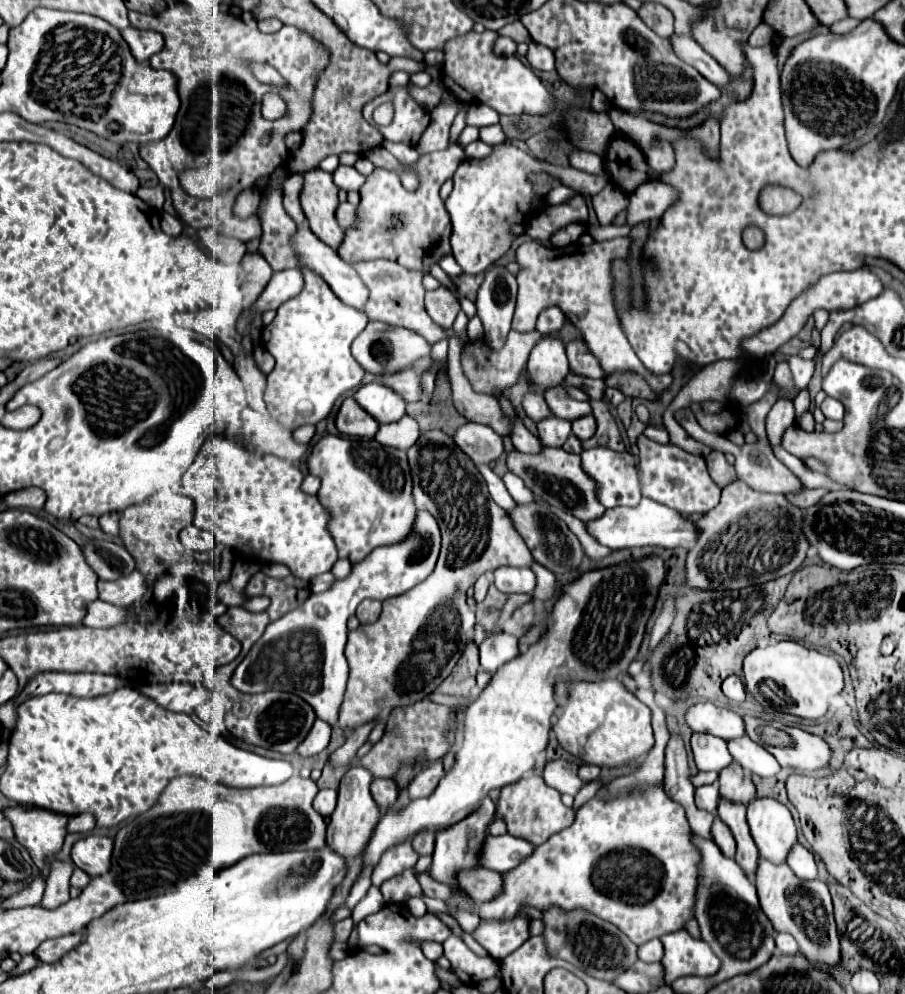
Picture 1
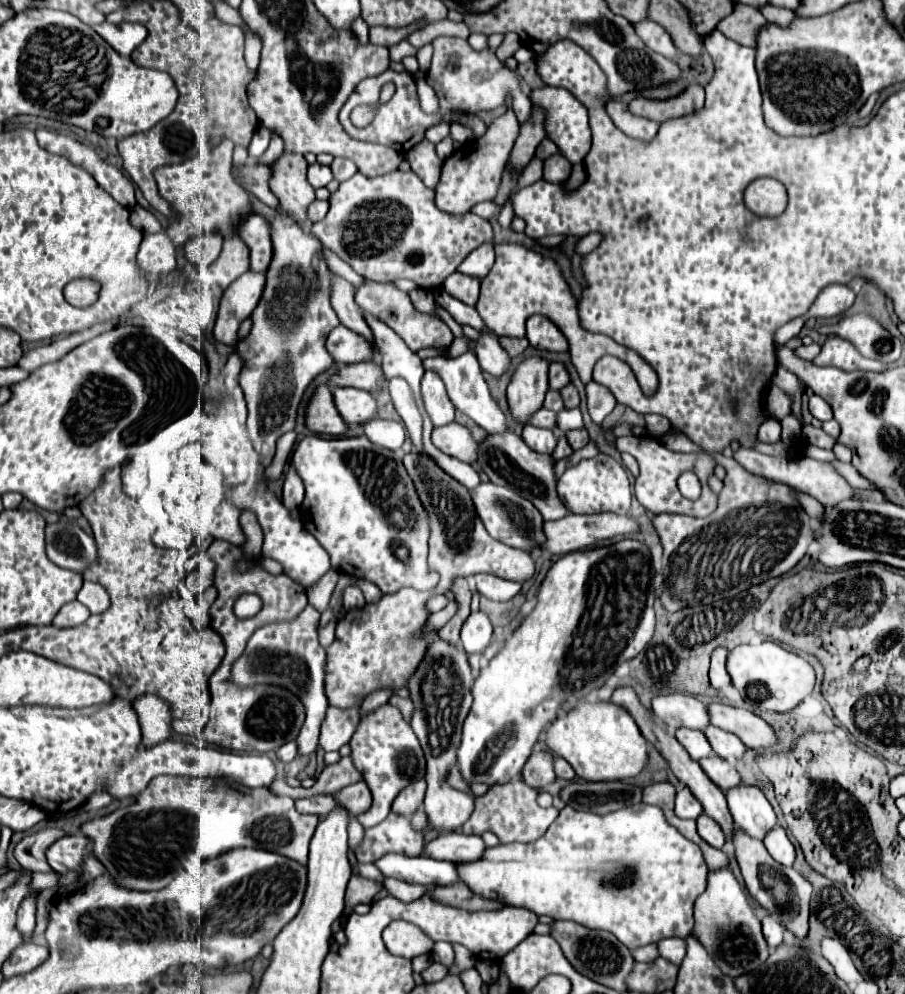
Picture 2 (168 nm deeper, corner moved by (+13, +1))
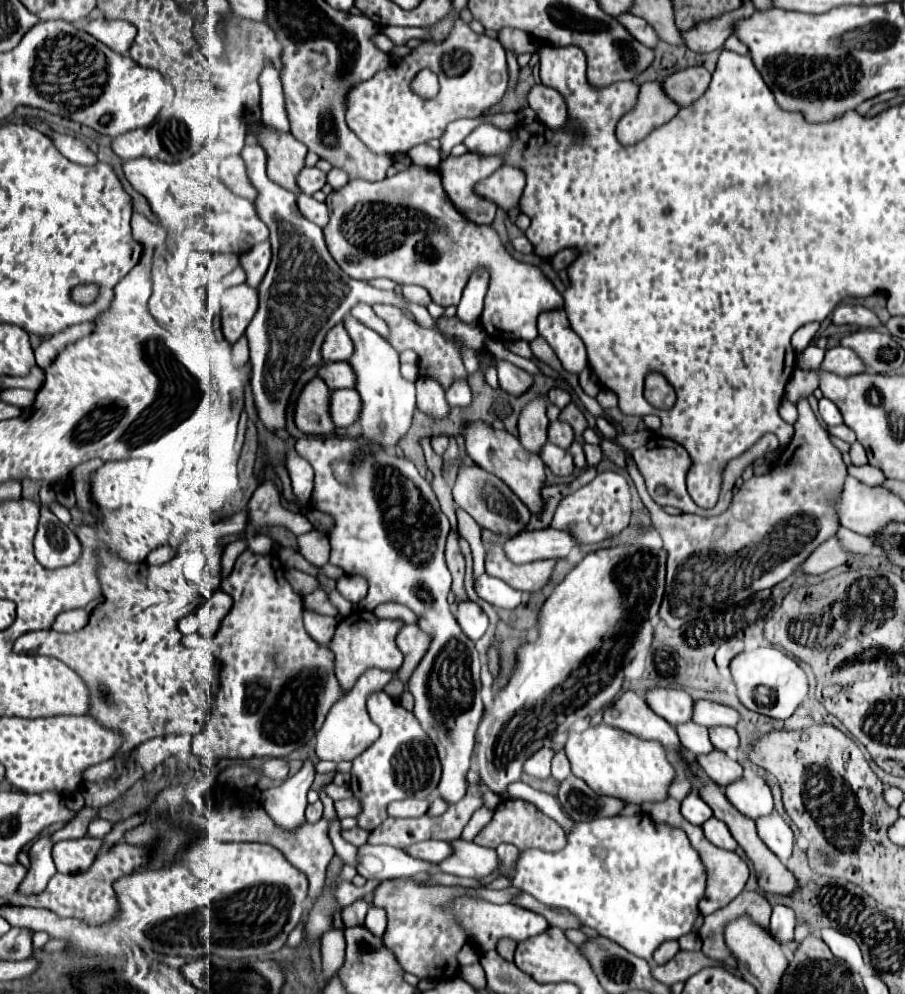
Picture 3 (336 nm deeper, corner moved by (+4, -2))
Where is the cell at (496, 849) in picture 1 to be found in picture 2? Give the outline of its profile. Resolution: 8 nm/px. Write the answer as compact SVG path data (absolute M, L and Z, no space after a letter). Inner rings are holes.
M461 831L439 835L433 839L425 851L433 859L445 859L453 863L473 863L479 861L485 853L485 841L479 835L465 835Z

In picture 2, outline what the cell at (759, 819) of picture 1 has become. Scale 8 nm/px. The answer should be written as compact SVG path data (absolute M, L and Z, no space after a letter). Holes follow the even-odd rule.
M737 785L725 793L735 827L743 829L743 833L755 837L755 839L765 839L767 831L771 831L777 825L777 815L763 795L759 787L751 785Z

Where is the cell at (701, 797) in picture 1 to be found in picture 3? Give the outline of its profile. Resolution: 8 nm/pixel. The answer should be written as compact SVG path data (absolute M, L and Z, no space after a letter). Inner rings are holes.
M690 792L684 800L682 800L682 816L690 822L690 824L702 824L708 818L712 818L712 810L710 806L696 794Z

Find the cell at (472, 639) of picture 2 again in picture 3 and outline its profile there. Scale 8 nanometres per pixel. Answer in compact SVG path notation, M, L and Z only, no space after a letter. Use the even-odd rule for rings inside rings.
M464 600L456 604L456 620L462 628L462 632L472 640L480 640L480 636L486 632L488 628L488 616L484 614L484 610L472 602L472 600Z

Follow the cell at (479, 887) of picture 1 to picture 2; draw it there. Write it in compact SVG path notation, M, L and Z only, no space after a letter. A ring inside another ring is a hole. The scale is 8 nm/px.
M383 855L375 863L385 877L395 877L405 883L419 885L453 885L459 883L457 863L429 859L427 855L407 857L407 855Z

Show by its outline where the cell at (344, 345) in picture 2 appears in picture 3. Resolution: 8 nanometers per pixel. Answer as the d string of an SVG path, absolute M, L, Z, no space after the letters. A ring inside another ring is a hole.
M334 326L332 330L328 330L326 338L324 338L324 346L322 346L322 360L324 362L336 362L336 360L348 360L352 356L352 340L348 336L348 332L344 330L344 326Z

